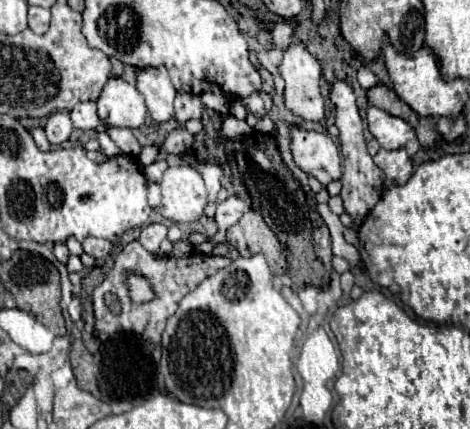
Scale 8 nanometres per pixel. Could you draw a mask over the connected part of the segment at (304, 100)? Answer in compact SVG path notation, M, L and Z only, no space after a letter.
M290 45L284 49L284 59L280 63L280 75L286 81L284 101L294 115L306 121L320 121L324 117L324 99L318 83L320 73L320 63L304 45Z

